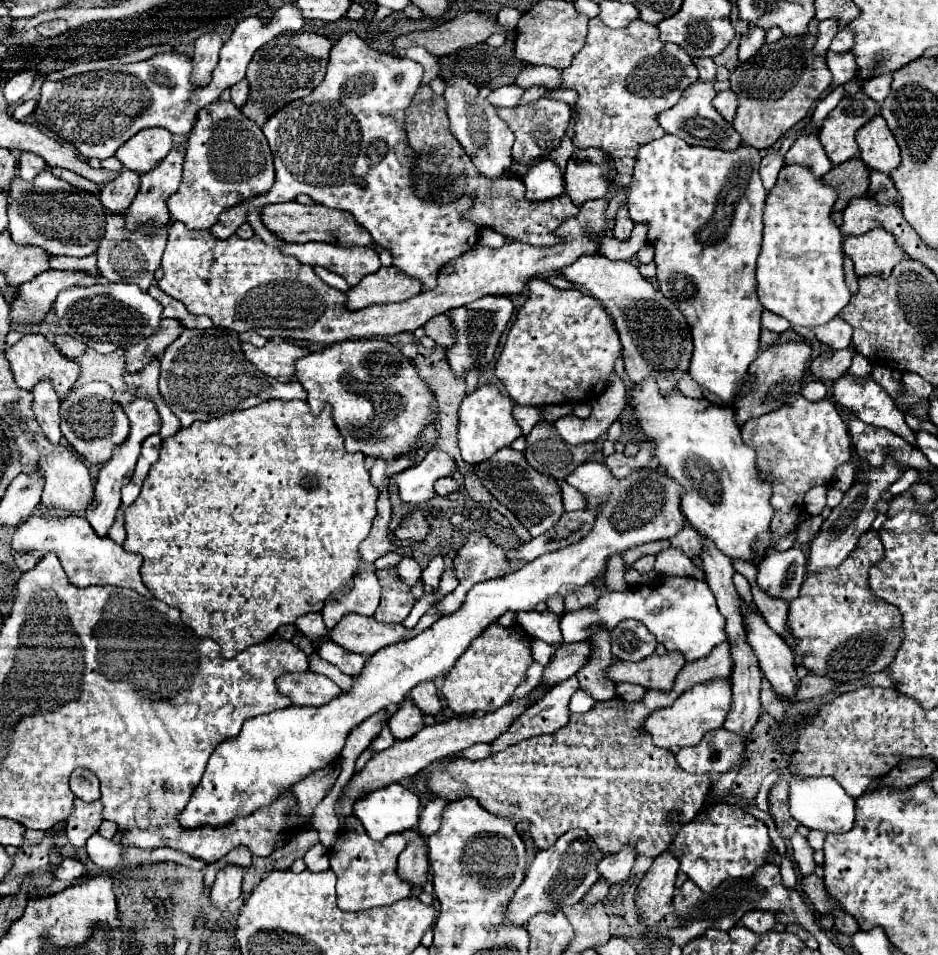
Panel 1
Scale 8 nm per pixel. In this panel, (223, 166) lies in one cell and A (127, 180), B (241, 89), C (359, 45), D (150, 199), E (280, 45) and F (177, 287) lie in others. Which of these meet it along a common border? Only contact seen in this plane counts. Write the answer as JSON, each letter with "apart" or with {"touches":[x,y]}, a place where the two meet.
{"A":"apart","B":{"touches":[235,104]},"C":{"touches":[260,193]},"D":{"touches":[177,188]},"E":{"touches":[250,119]},"F":{"touches":[191,228]}}

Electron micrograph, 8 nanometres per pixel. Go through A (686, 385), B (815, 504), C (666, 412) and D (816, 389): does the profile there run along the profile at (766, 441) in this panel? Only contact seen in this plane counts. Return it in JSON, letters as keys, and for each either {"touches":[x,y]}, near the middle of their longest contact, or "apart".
{"A":"apart","B":{"touches":[807,492]},"C":{"touches":[761,479]},"D":{"touches":[811,400]}}

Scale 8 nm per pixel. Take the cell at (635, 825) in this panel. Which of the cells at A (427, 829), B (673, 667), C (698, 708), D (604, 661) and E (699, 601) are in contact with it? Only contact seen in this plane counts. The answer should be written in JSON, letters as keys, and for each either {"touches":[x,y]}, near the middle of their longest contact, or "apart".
{"A":{"touches":[442,797]},"B":{"touches":[673,684]},"C":{"touches":[668,705]},"D":{"touches":[606,699]},"E":{"touches":[707,654]}}

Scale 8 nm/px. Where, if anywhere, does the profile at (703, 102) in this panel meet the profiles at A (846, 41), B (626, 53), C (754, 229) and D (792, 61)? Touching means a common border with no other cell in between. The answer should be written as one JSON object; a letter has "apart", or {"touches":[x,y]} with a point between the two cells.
{"A":"apart","B":{"touches":[671,106]},"C":{"touches":[703,145]},"D":{"touches":[737,132]}}

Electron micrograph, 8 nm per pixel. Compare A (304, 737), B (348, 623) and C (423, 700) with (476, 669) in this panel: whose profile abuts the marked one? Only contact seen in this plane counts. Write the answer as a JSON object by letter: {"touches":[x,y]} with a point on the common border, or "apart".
{"A":{"touches":[469,646]},"B":"apart","C":{"touches":[441,699]}}

